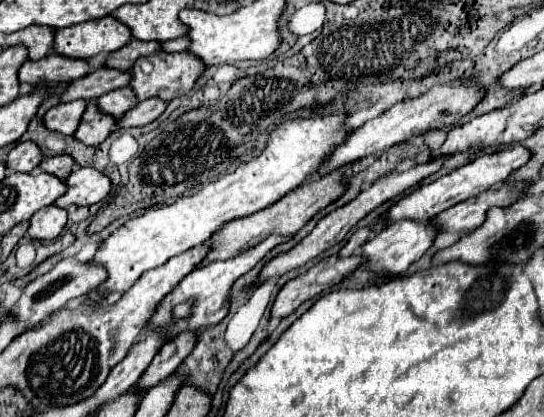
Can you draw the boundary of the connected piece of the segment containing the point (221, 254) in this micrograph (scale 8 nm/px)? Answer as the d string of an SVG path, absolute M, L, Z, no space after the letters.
M343 169L333 171L325 177L319 177L311 183L303 183L299 189L287 193L283 199L279 199L279 203L273 203L273 207L265 207L263 211L255 213L255 215L247 215L243 219L235 219L235 223L227 223L227 227L223 227L223 231L219 231L219 235L215 235L215 239L211 239L211 243L215 243L215 251L211 251L211 255L207 255L207 259L203 259L203 263L199 263L199 267L219 261L219 259L231 259L235 255L241 255L243 251L255 247L257 243L261 243L263 239L267 239L269 235L295 235L319 209L323 209L325 205L329 205L331 201L335 201L343 191L343 179L341 179Z

